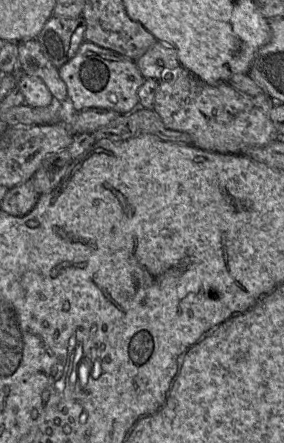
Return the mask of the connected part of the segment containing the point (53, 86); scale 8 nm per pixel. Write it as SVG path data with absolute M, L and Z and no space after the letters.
M37 40L17 43L18 67L29 76L40 78L52 96L62 105L68 104L67 87L58 74L58 69L45 57Z

